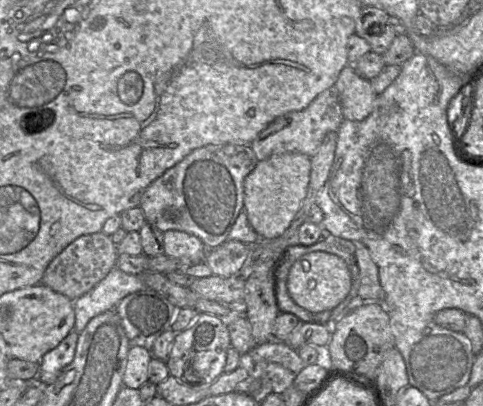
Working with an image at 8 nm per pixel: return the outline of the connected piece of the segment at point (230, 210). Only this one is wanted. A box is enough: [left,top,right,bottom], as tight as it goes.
[139,145,258,249]

